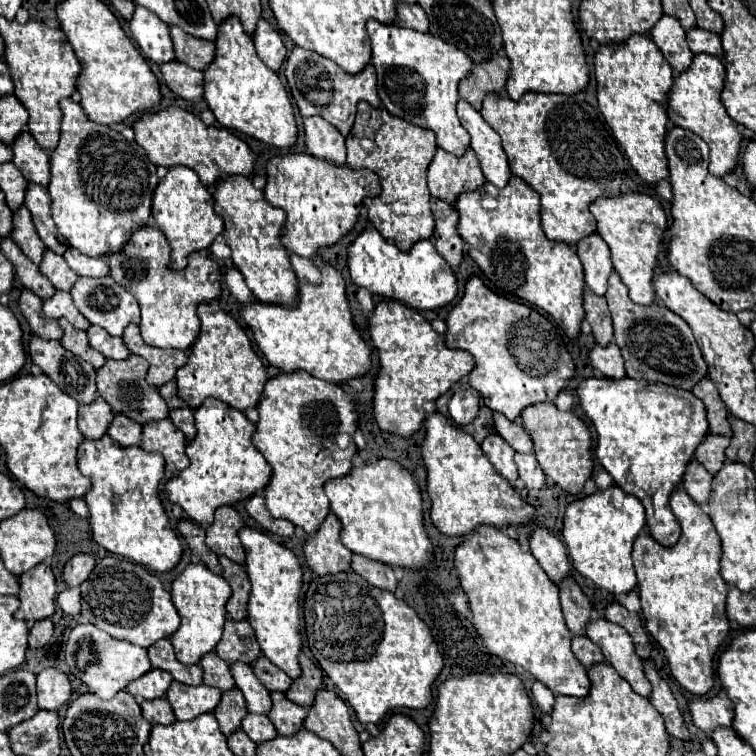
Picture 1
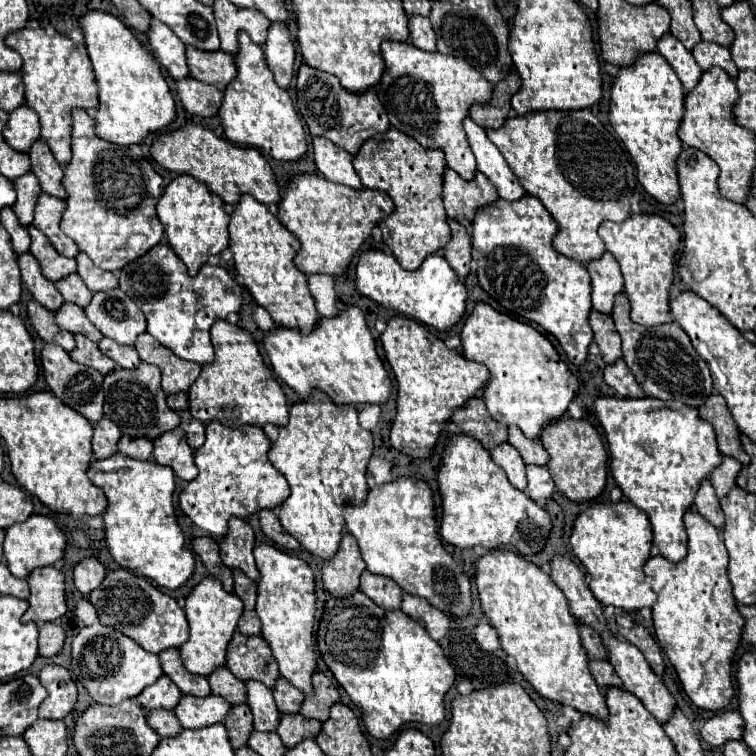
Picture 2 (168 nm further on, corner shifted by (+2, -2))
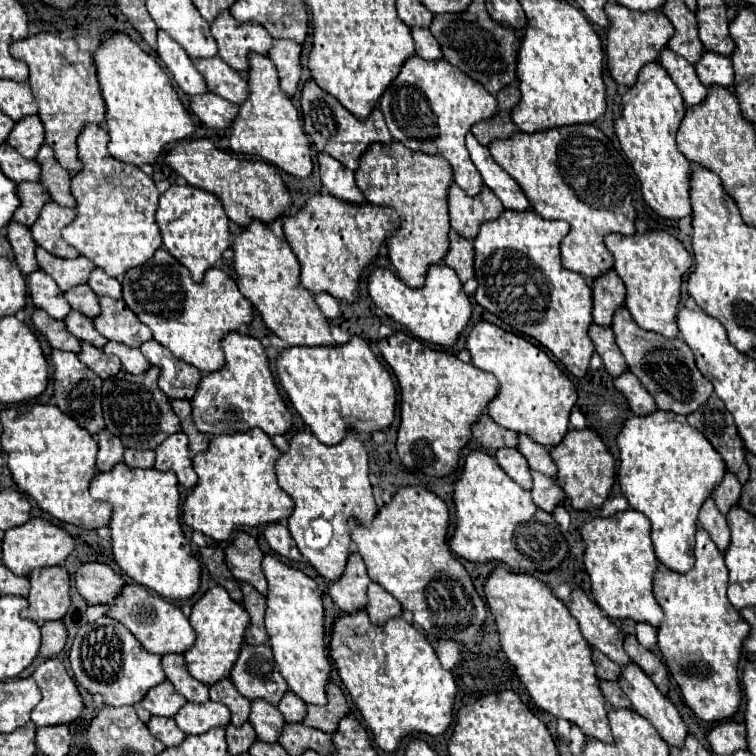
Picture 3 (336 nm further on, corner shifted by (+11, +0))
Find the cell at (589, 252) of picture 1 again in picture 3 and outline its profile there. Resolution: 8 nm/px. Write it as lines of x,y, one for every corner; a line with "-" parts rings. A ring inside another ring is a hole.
612,269
594,281
592,293
594,293
594,311
592,311
594,323
602,325
602,327
610,327
616,307
624,307
622,279

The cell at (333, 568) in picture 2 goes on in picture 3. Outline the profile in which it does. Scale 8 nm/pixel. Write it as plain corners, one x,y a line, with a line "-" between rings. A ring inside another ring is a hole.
352,553
346,565
344,575
328,585
328,593
332,601
344,611
344,613
356,613
364,611
368,607
368,573
364,569
364,561
358,553

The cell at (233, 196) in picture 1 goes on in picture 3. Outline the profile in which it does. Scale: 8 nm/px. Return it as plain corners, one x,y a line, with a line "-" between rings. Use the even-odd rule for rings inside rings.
252,221
248,227
242,229
242,235
238,235
234,239
232,249
234,249
234,269
236,269
236,277
238,277
238,289
260,311
266,327
274,335
278,335
280,339
284,339
290,345
304,345
304,347
336,345
336,341
332,339
332,333
330,333
330,323
324,317
324,313
320,311
320,307
316,305
314,295
300,285
300,263
284,239
278,239
270,231
270,227
266,227
262,221

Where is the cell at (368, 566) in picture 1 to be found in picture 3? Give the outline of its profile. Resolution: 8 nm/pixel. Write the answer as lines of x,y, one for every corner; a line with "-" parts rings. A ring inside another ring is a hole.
370,583
368,587
368,617
374,625
384,625
392,617
402,615
402,605
398,599
394,599
388,591
384,591
380,585

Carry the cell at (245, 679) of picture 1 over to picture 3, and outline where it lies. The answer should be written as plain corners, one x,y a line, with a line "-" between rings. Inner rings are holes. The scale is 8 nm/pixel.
256,699
256,701
252,701
250,725
254,727
260,741
276,743
280,737
280,731
284,727
284,717
280,715
278,707
274,707
262,699

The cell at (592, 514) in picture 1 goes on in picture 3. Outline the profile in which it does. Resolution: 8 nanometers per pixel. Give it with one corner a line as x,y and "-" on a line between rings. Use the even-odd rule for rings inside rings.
628,509
612,517
598,517
582,525
582,539
586,541
584,565
592,581
592,597
596,605
612,619
632,619
646,621
652,627
660,627
664,613
652,593
652,579
658,569
658,559
654,555
650,539
650,521

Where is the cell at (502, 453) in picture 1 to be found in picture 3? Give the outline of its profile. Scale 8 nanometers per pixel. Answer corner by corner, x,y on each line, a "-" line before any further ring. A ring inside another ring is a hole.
498,449
494,453
502,471
524,489
532,489
532,475
526,457
518,449

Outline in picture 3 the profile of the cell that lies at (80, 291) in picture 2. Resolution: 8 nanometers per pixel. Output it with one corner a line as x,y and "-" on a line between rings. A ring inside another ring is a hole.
88,285
72,287
70,291
64,293
64,297
72,305
72,309
84,313
86,317
94,319
96,315
100,315
100,297

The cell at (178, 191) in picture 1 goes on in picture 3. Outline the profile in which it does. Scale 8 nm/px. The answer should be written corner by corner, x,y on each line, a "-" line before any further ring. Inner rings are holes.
172,185
166,193
162,193
156,221
162,231
164,249
192,273
196,283
202,281
204,273
214,267
214,263
222,259
222,253
232,245
222,201
216,195
192,185

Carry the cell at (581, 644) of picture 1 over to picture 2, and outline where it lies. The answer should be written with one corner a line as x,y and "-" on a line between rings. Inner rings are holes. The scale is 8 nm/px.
589,659
589,671
591,671
591,675
595,677
595,681
597,681
597,685
601,689
611,687
611,685
621,687
621,679
619,679
619,675
615,673
615,669
613,669
613,665
609,661
593,661
593,659

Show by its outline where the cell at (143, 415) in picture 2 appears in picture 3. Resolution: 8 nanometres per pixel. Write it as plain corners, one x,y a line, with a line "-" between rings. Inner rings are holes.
150,367
142,375
130,375
120,371
112,377
112,391
102,397
102,409
106,419
106,429
120,437
120,441
130,449
156,449
168,435
180,431
180,419
170,407
170,399
158,387
158,367

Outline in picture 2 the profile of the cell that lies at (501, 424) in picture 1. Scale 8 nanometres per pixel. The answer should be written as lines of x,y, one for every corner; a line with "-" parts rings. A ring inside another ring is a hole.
515,425
509,427
509,439
507,439
519,453
521,457
527,461
527,463
533,463
533,465
545,465
549,455
547,451
543,449
541,441
539,439
529,439
521,433
521,429
517,429

